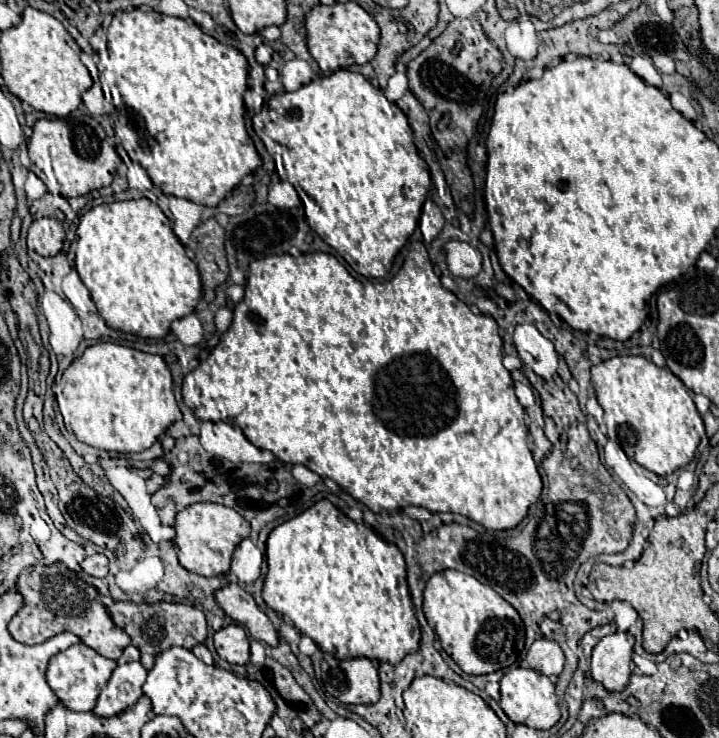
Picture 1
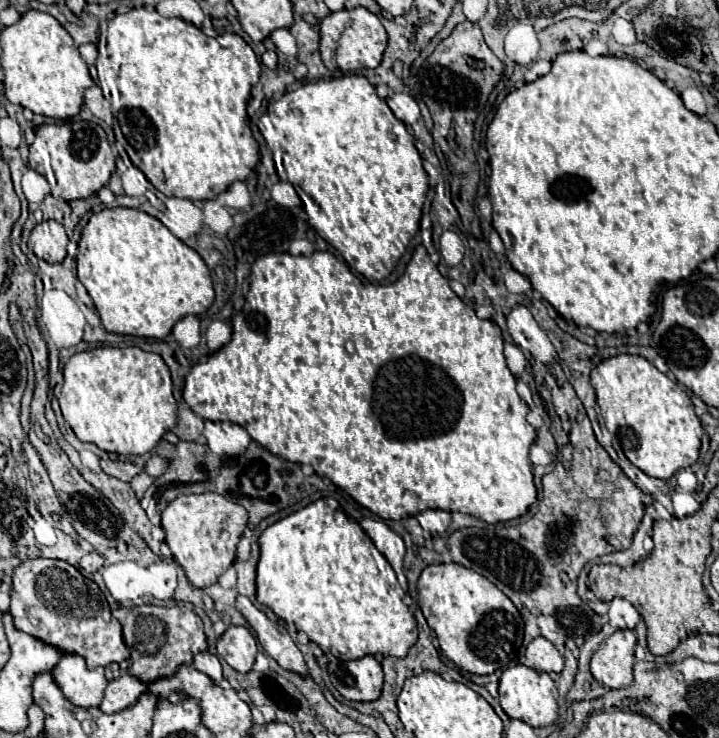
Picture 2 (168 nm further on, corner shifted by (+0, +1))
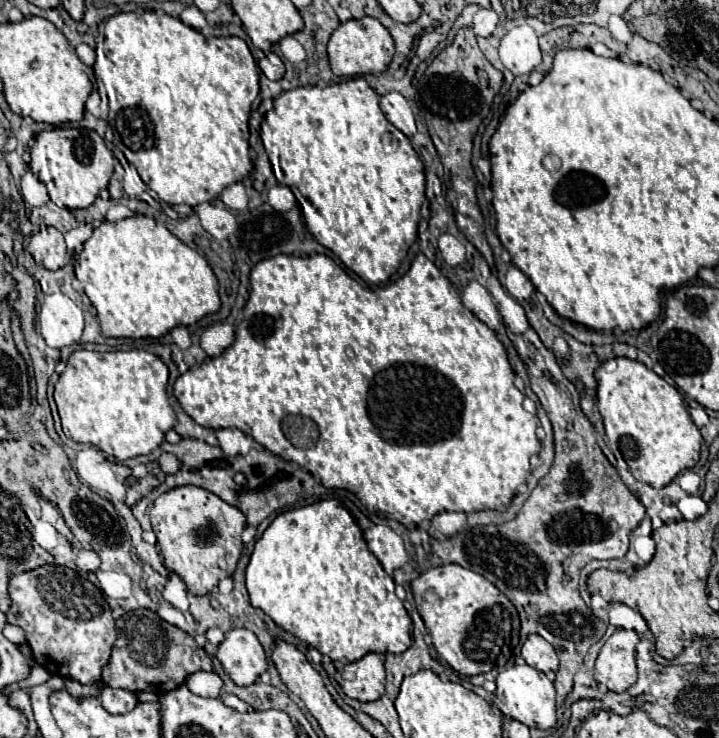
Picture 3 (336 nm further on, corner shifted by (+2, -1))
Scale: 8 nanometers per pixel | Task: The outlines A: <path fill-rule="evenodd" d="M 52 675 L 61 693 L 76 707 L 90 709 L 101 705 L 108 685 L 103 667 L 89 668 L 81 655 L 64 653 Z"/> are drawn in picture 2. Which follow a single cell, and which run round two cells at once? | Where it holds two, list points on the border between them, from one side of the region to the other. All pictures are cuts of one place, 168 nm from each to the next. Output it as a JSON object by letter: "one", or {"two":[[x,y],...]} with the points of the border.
{"A":"one"}

